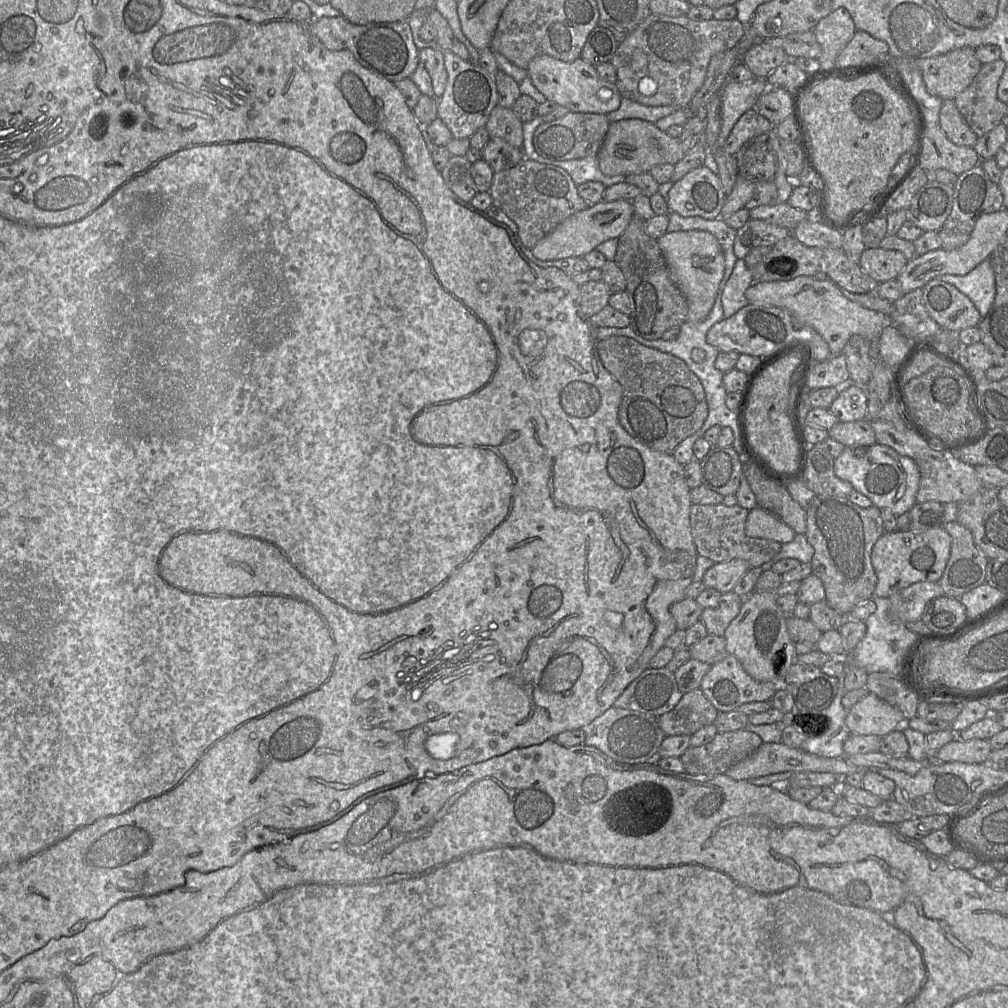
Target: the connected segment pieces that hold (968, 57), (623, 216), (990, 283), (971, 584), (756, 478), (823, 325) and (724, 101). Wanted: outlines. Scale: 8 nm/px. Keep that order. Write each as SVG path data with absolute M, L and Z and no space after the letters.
M970 47L954 49L936 57L916 60L914 63L922 73L927 91L942 100L954 99L965 90L982 66L982 63L975 55L975 49Z
M629 200L601 201L568 217L530 251L540 260L583 258L587 253L596 250L601 243L610 239L618 239L634 214L633 205Z
M989 258L965 275L942 274L937 279L955 286L965 294L982 317L990 311L996 295L996 285Z
M958 521L942 527L951 537L950 556L938 581L944 594L959 599L964 593L986 583L988 557L976 545L972 533Z
M744 460L744 478L755 494L758 506L775 514L796 534L806 531L806 511L786 488L765 479L759 470Z
M798 276L791 280L755 281L745 292L749 303L772 306L789 311L801 324L814 329L827 342L832 355L842 354L843 348L852 336L862 336L869 341L878 340L885 326L893 324L889 317L875 310L868 309L861 304L848 299L838 286L829 280L810 276Z
M754 78L746 82L728 82L721 93L721 129L718 133L718 144L724 149L724 144L738 121L738 119L748 110L755 107L759 97L767 91L769 87L768 81L763 78Z

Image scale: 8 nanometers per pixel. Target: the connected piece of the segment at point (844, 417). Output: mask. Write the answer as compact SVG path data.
M852 385L839 393L829 411L841 422L863 420L867 416L867 403L865 386Z

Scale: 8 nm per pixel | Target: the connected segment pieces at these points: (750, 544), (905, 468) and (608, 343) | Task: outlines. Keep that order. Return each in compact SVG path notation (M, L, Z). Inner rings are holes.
M692 504L690 526L692 538L699 555L710 558L714 563L727 562L733 559L746 561L750 568L761 567L774 559L781 550L782 544L764 538L749 537L745 533L745 523L749 510L737 505L727 506Z
M875 443L862 456L857 456L854 448L846 447L834 459L834 472L840 479L849 482L854 490L867 496L874 506L889 509L896 516L910 511L917 503L920 472L916 463L888 446Z
M626 336L599 340L597 353L604 368L622 386L618 419L634 439L652 450L673 454L684 439L702 428L708 416L705 391L682 359Z

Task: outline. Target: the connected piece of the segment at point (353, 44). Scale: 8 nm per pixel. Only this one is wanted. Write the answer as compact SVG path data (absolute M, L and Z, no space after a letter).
M343 16L312 19L312 31L322 45L333 51L348 50L354 58L373 73L393 83L410 78L419 65L419 49L414 43L407 21L357 25Z

